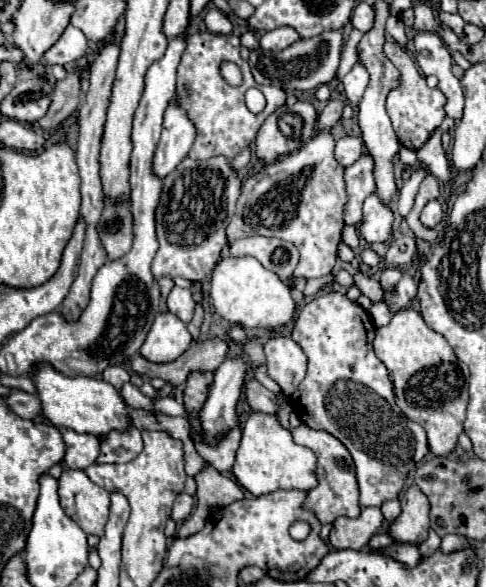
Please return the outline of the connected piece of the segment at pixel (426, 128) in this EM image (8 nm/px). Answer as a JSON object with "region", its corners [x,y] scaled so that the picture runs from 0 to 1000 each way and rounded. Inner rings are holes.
{"region":[[[800,68],[792,75],[792,92],[800,95],[800,102],[821,116],[825,123],[825,147],[809,157],[800,157],[796,164],[796,191],[805,198],[805,208],[809,208],[809,221],[821,235],[821,242],[833,249],[833,252],[850,252],[850,256],[862,256],[879,239],[883,232],[907,215],[912,201],[920,198],[916,191],[916,174],[920,167],[912,164],[907,153],[891,153],[879,147],[874,140],[874,129],[866,126],[862,112],[854,109],[854,102],[809,68]]]}

